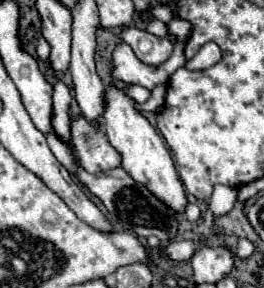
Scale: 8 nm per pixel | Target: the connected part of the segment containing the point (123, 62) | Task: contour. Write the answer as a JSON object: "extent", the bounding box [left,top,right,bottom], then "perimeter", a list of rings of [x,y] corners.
{"extent":[113,42,185,88],"perimeter":[[[175,42],[175,50],[167,62],[157,68],[145,66],[127,44],[119,44],[113,52],[113,78],[129,84],[141,84],[145,88],[155,88],[157,84],[167,84],[171,74],[185,66],[185,42]]]}

